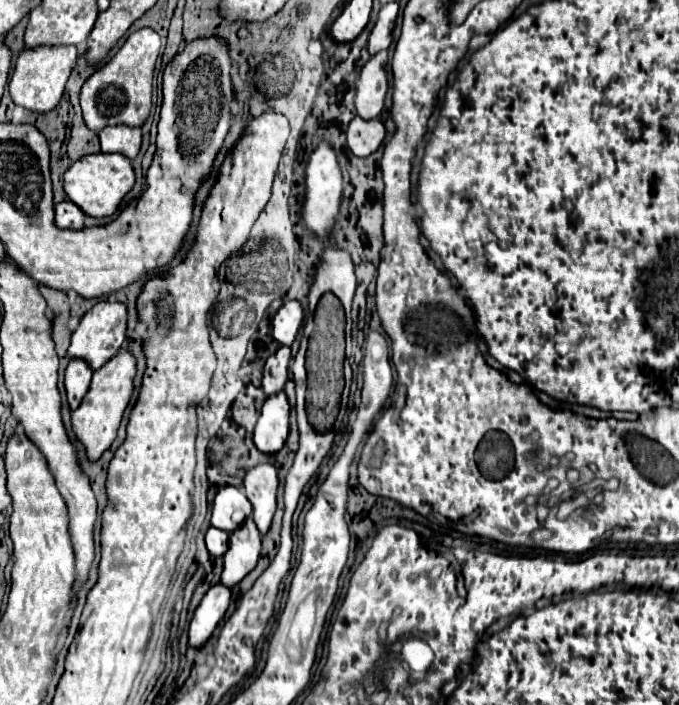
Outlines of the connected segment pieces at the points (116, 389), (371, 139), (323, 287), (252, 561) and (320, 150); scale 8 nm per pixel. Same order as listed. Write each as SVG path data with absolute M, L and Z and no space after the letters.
M122 345L118 357L112 357L106 365L102 365L102 369L94 371L86 397L82 399L80 407L72 413L74 433L84 443L88 457L92 461L96 461L116 439L116 431L120 427L124 409L130 403L134 391L134 377L136 377L136 357L130 353L128 345Z
M354 117L348 127L348 147L356 157L372 155L384 141L386 127L380 119L362 119Z
M328 247L326 253L322 255L322 263L320 263L320 267L316 271L316 279L310 287L310 295L308 295L310 305L314 307L326 291L334 293L346 309L348 327L352 327L350 307L352 307L354 289L356 289L356 275L354 275L354 265L352 265L350 255L346 251Z
M248 517L238 529L230 533L228 551L224 553L222 585L234 587L240 583L258 563L260 557L260 533L254 521Z
M320 143L314 149L308 169L306 169L306 201L304 201L304 209L302 209L304 225L318 237L326 239L330 229L334 227L334 217L338 215L340 197L342 197L342 173L340 173L338 161L336 161L336 153L332 151L332 147L328 143Z

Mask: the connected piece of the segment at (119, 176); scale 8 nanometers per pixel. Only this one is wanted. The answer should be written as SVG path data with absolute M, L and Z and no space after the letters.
M96 153L78 159L64 175L64 191L70 201L74 201L86 215L110 217L124 195L134 187L134 169L128 157L120 153Z

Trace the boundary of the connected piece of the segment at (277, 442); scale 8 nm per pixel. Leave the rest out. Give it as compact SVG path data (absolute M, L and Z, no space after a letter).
M278 393L264 401L262 413L254 429L254 445L258 451L274 455L284 447L290 427L288 415L290 415L290 405L284 393Z

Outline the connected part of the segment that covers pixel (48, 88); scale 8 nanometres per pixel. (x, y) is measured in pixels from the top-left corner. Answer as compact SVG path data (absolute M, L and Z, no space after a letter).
M56 45L56 47L36 47L36 49L24 49L20 57L16 59L16 67L10 79L10 95L12 101L28 111L36 113L48 113L52 111L66 89L66 81L76 65L78 49L74 45Z

